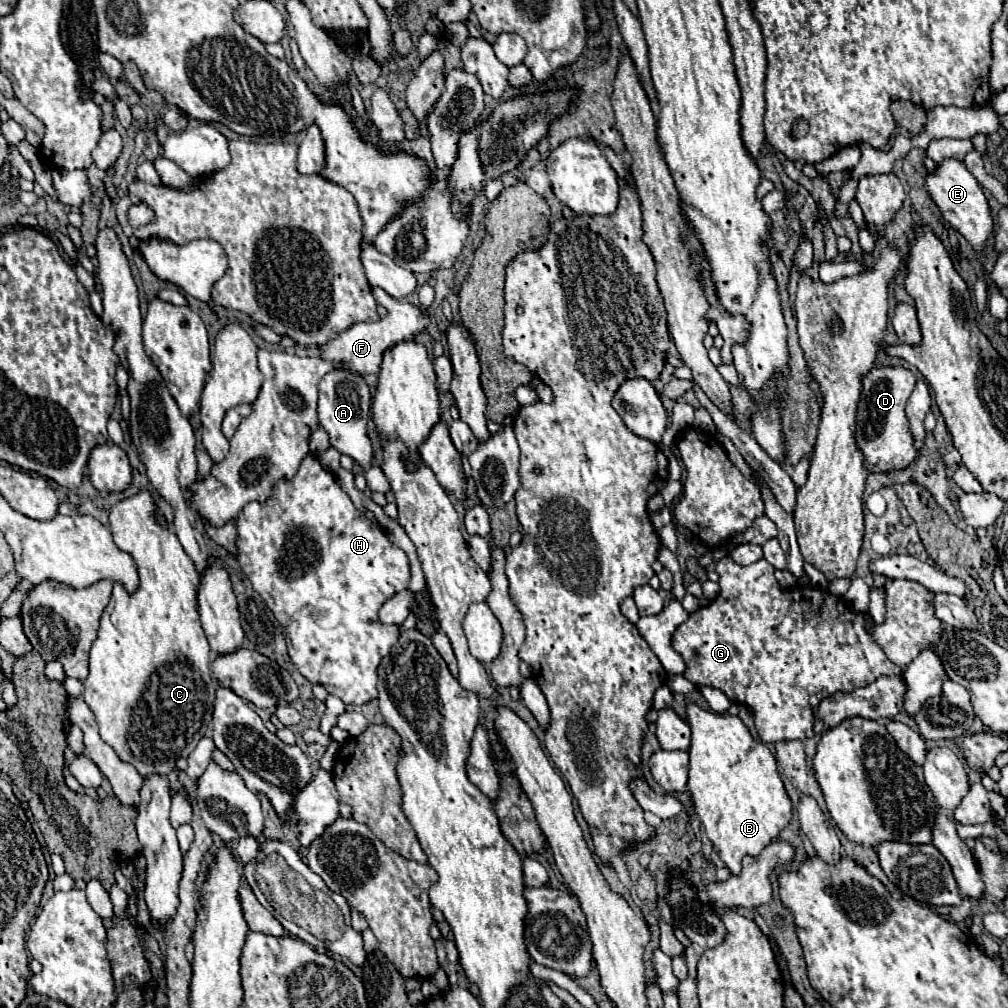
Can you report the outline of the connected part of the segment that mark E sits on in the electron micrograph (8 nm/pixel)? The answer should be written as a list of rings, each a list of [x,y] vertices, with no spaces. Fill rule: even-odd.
[[[944,160],[944,164],[936,168],[936,174],[926,176],[926,188],[936,206],[942,210],[946,222],[950,222],[972,244],[978,256],[982,256],[982,250],[994,228],[994,218],[988,200],[982,192],[982,186],[976,182],[976,178],[966,170],[964,164],[956,160]]]

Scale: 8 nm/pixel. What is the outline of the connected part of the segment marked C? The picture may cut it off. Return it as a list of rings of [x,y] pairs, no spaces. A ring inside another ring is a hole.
[[[138,492],[132,498],[126,498],[118,504],[112,506],[110,510],[110,530],[114,534],[114,542],[120,550],[132,554],[132,558],[138,564],[138,572],[140,572],[140,588],[134,594],[128,594],[120,584],[114,586],[110,604],[106,606],[102,618],[100,618],[100,630],[98,630],[98,638],[90,650],[90,674],[84,680],[84,702],[90,706],[90,710],[96,716],[96,722],[100,726],[100,736],[104,742],[108,742],[116,754],[120,756],[120,760],[132,764],[138,774],[142,778],[150,778],[150,776],[168,776],[174,768],[176,768],[176,760],[178,758],[188,758],[188,754],[196,748],[198,740],[206,734],[208,724],[212,722],[212,710],[214,710],[214,692],[216,692],[216,684],[212,684],[212,674],[210,674],[210,644],[206,640],[206,634],[200,626],[200,614],[196,610],[196,586],[200,586],[200,574],[196,572],[192,560],[188,558],[188,554],[184,552],[184,548],[180,546],[178,538],[174,532],[170,532],[164,524],[160,526],[156,522],[156,504],[150,496],[150,492]]]

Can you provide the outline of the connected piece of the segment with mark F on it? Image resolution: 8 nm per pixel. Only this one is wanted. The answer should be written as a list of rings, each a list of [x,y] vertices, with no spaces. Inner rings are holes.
[[[376,287],[372,289],[372,293],[377,304],[386,308],[386,318],[374,322],[374,324],[354,324],[352,328],[348,328],[346,332],[342,332],[340,336],[336,336],[332,342],[328,342],[326,346],[322,346],[322,358],[326,360],[336,360],[336,362],[344,362],[348,370],[358,372],[362,376],[366,374],[378,374],[380,372],[380,362],[386,350],[390,350],[392,346],[412,340],[414,336],[418,336],[420,332],[424,332],[430,324],[430,316],[428,310],[412,306],[408,302],[396,300],[387,294],[383,289]]]

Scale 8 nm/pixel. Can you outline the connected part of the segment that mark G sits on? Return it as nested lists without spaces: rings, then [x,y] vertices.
[[[730,556],[722,558],[716,568],[720,576],[720,592],[706,608],[698,608],[672,634],[672,648],[684,658],[686,672],[682,674],[692,684],[710,686],[724,692],[730,702],[748,706],[756,722],[756,732],[762,742],[804,740],[814,736],[814,708],[836,692],[852,692],[874,682],[878,676],[902,674],[902,668],[892,664],[880,646],[866,630],[866,614],[850,610],[840,596],[820,592],[812,586],[796,586],[790,592],[782,590],[774,578],[774,568],[766,560],[750,566],[736,564]]]

